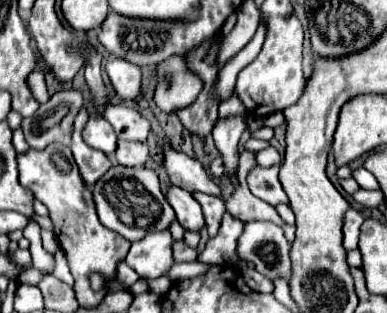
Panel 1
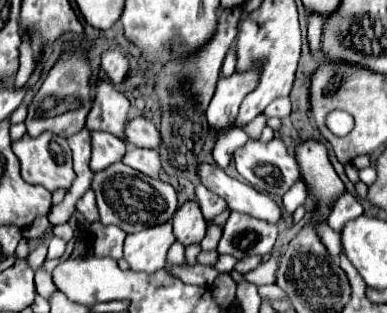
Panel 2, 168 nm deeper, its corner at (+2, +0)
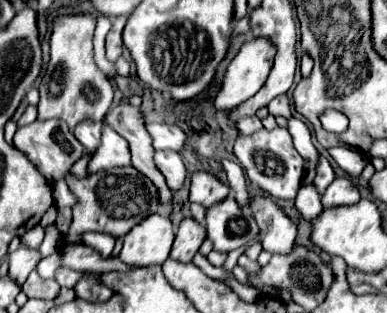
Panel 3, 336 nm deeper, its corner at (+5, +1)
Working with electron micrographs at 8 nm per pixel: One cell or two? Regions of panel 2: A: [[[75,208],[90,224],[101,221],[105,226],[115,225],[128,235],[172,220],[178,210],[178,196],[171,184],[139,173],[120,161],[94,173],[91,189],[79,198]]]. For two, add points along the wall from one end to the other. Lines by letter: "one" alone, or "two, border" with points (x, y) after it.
A: two, border (91, 188), (95, 196), (99, 220)

